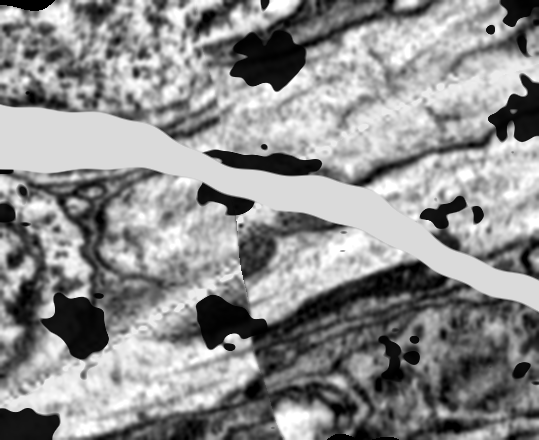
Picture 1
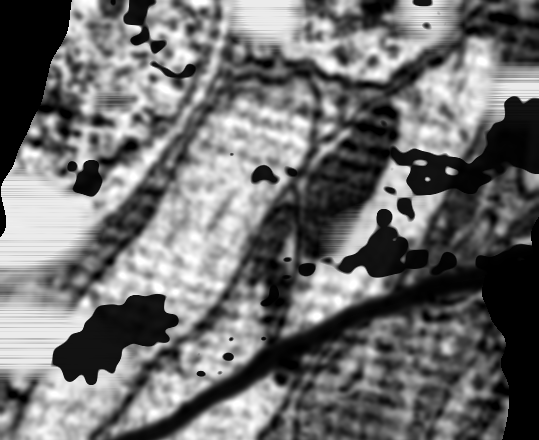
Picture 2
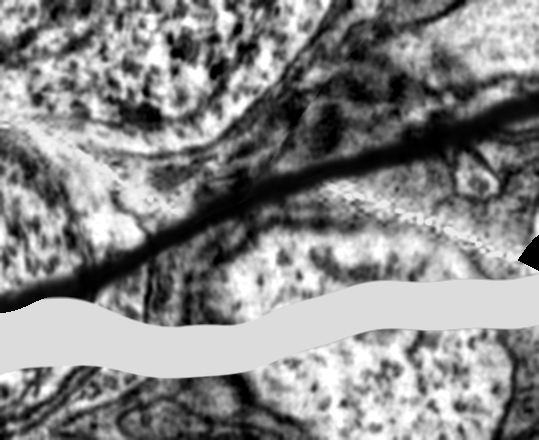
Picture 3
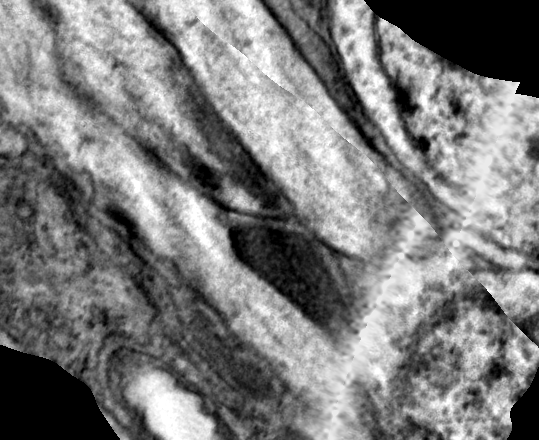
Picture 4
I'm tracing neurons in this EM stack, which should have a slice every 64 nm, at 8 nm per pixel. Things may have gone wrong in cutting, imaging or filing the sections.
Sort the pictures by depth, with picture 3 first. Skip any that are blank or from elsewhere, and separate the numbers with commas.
3, 4, 2, 1

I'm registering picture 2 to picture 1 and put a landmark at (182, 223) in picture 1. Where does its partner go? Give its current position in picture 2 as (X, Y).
(253, 149)

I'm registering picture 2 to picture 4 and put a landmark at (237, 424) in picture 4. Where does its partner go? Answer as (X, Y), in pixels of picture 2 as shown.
(507, 212)

